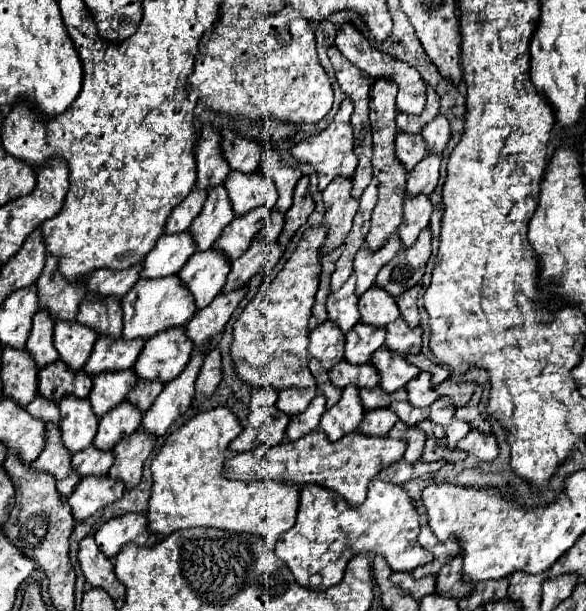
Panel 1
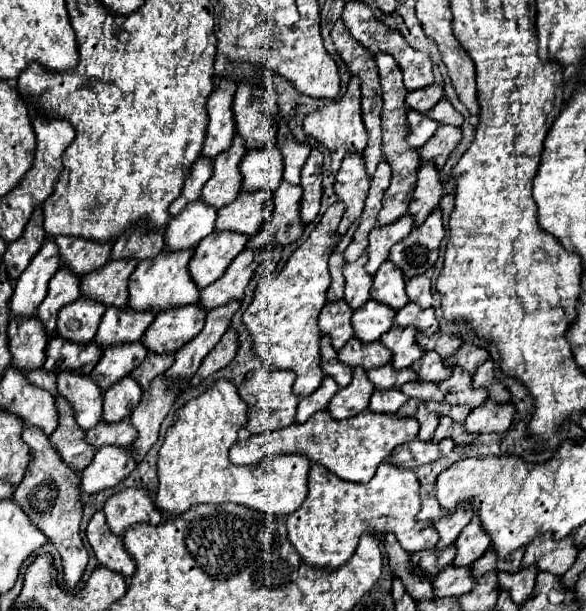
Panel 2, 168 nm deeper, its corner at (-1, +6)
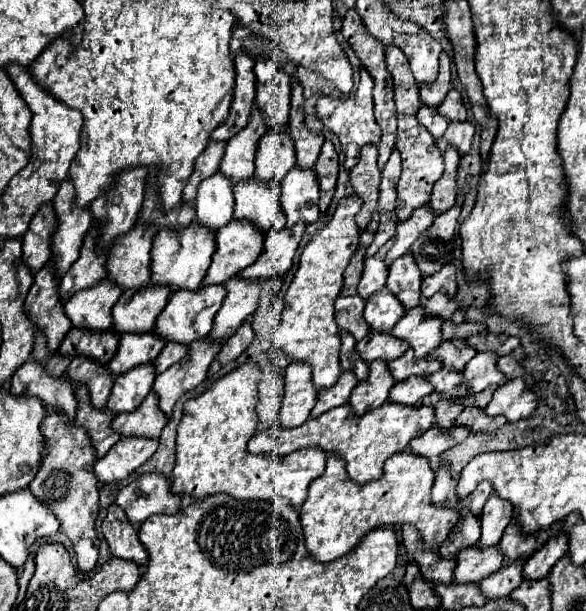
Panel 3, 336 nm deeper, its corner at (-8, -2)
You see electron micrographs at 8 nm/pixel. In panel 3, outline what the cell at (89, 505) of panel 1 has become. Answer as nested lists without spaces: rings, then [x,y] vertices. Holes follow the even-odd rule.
[[[120,439],[104,457],[96,459],[94,471],[100,483],[126,479],[146,463],[158,447],[158,439]]]

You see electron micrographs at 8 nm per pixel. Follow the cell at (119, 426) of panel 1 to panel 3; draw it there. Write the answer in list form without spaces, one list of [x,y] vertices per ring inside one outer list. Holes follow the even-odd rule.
[[[136,367],[136,371],[128,371],[128,375],[120,375],[120,379],[114,381],[108,399],[108,409],[114,413],[134,411],[150,393],[154,379],[156,379],[156,371],[152,371],[152,367]]]

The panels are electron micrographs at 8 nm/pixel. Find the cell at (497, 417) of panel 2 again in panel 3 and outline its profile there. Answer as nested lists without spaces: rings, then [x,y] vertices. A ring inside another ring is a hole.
[[[516,377],[494,391],[494,397],[486,407],[486,413],[490,417],[504,415],[510,423],[516,423],[518,419],[528,417],[534,409],[536,393],[526,387],[526,381],[522,377]]]

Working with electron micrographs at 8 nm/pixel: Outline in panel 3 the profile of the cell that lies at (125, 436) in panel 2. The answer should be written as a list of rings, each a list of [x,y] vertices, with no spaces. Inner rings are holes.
[[[150,391],[136,411],[118,415],[112,423],[112,427],[114,427],[114,431],[118,431],[124,437],[158,439],[160,431],[164,429],[166,423],[168,423],[168,415],[164,415],[164,411],[160,411],[156,393]]]

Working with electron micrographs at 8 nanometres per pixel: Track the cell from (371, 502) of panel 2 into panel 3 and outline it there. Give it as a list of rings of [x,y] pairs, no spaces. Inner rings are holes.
[[[402,451],[390,457],[384,465],[384,475],[364,485],[352,483],[348,479],[344,459],[330,455],[326,471],[310,483],[308,497],[300,507],[302,529],[310,555],[322,563],[340,559],[350,553],[374,527],[394,527],[398,523],[414,525],[422,533],[426,549],[438,549],[458,523],[460,513],[452,511],[452,507],[432,507],[432,481],[434,471],[430,461],[422,455],[412,455],[412,451]]]

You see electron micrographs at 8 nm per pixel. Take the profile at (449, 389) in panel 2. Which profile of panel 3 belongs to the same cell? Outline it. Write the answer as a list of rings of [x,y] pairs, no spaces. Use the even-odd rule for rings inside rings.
[[[492,351],[476,353],[468,361],[468,367],[464,367],[464,377],[470,385],[468,391],[478,393],[490,385],[504,385],[508,381],[506,375],[498,369],[496,361],[498,361],[498,355]]]

